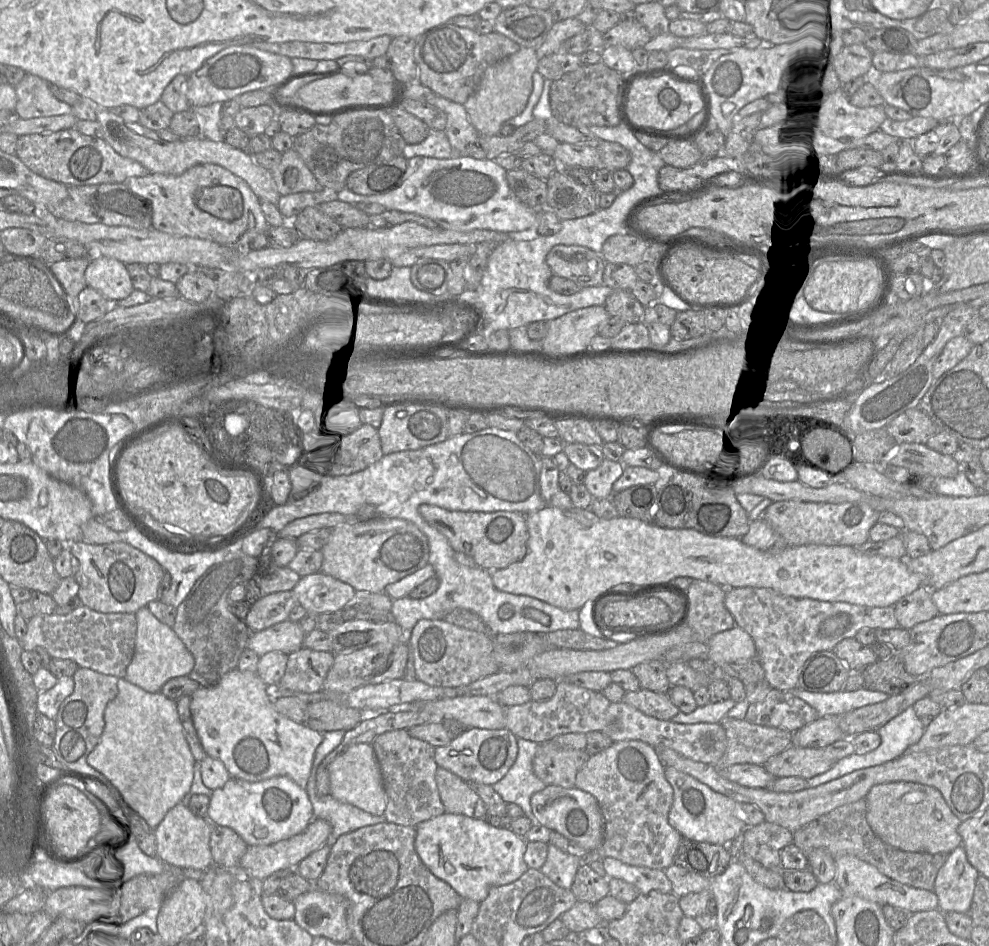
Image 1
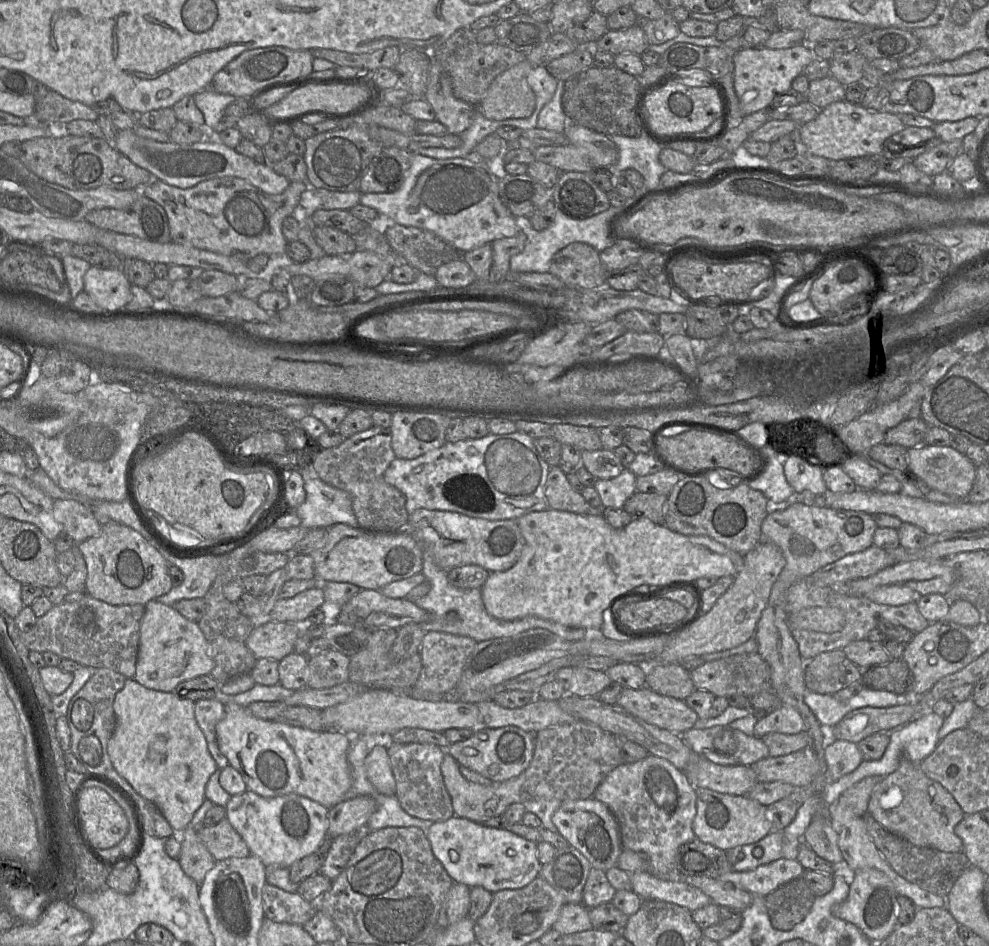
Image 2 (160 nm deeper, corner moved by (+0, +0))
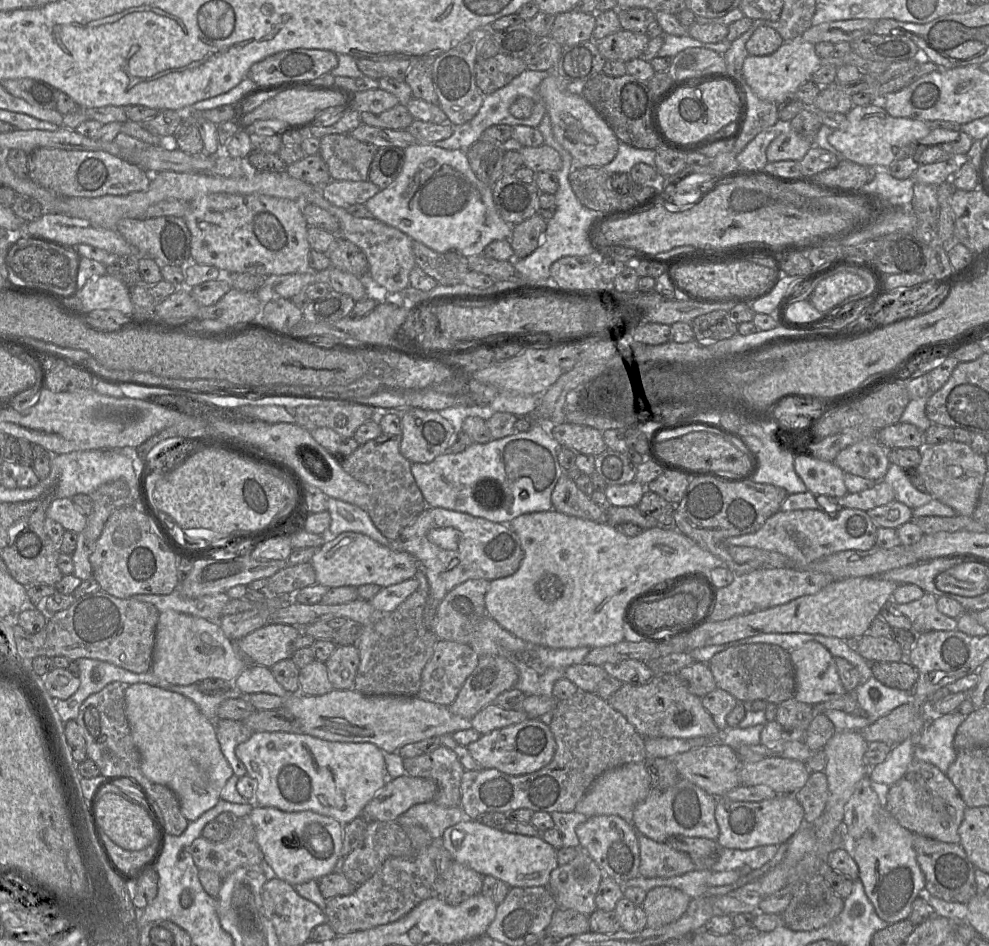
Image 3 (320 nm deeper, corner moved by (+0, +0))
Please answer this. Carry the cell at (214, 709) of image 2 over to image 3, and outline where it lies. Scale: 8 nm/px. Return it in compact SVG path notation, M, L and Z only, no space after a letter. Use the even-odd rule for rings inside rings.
M218 718L213 722L221 751L229 762L234 775L238 777L246 775L245 765L236 756L235 749L239 744L247 741L254 732L241 721Z

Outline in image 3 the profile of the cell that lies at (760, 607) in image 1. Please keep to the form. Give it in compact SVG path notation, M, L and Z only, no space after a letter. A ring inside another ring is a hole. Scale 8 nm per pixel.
M925 592L920 599L905 604L890 600L885 609L892 613L905 615L910 620L912 630L916 634L957 630L957 619L941 613L937 608L937 597L931 593Z

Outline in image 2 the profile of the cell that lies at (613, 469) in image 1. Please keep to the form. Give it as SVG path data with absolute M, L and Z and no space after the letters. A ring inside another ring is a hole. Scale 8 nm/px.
M625 468L617 477L597 479L597 490L603 508L623 508L626 500L636 492L636 475Z

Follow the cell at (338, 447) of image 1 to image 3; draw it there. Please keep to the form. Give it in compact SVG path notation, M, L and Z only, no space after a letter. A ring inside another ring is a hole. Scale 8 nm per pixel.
M382 433L359 445L352 454L341 460L342 468L349 475L372 489L366 512L376 528L389 540L396 540L400 532L428 507L411 472L411 462L399 451L400 442L400 435Z

